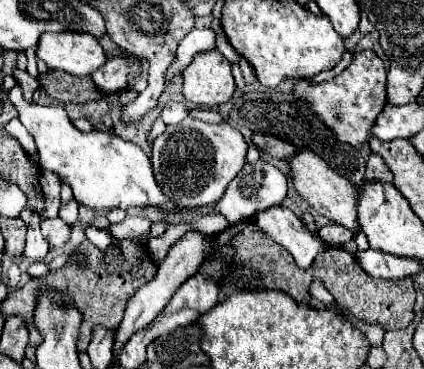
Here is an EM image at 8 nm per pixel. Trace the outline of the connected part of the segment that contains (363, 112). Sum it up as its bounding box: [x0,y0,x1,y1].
[292,50,386,150]

